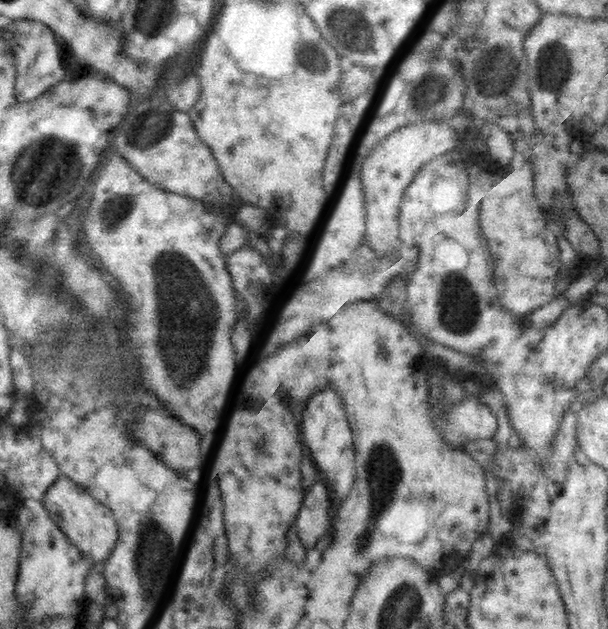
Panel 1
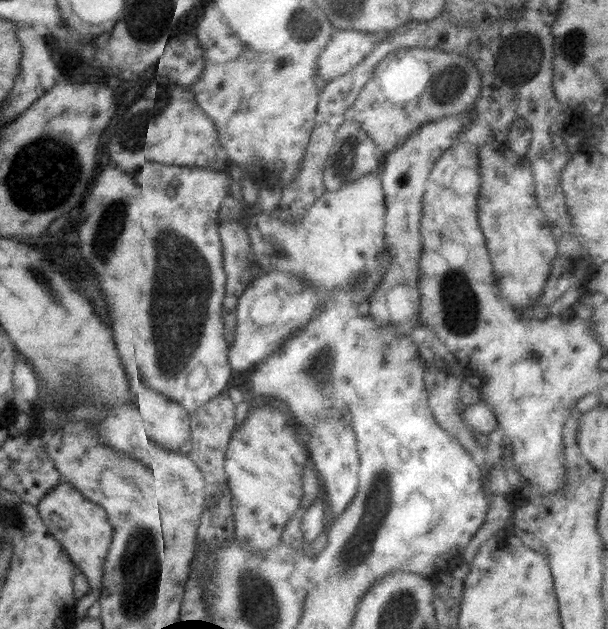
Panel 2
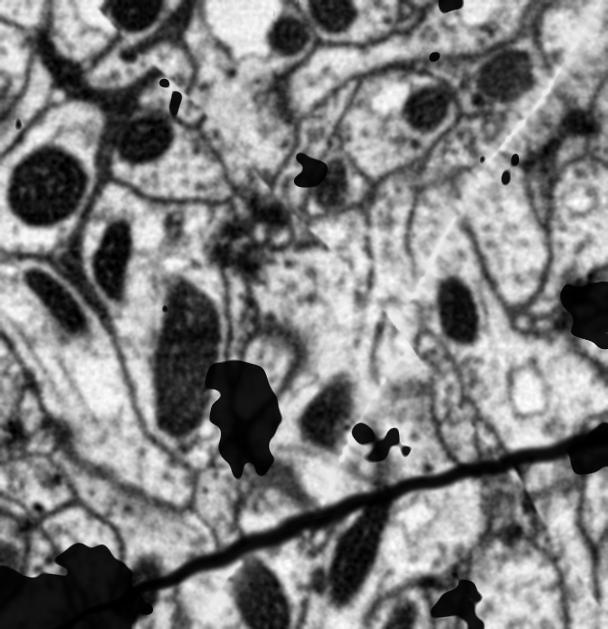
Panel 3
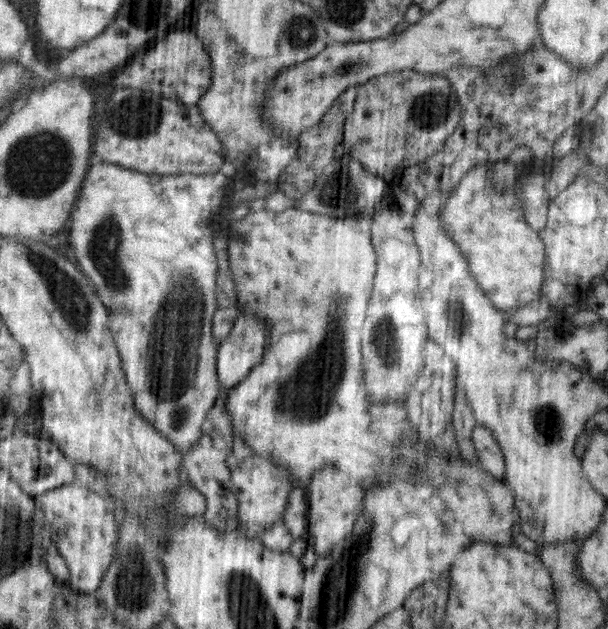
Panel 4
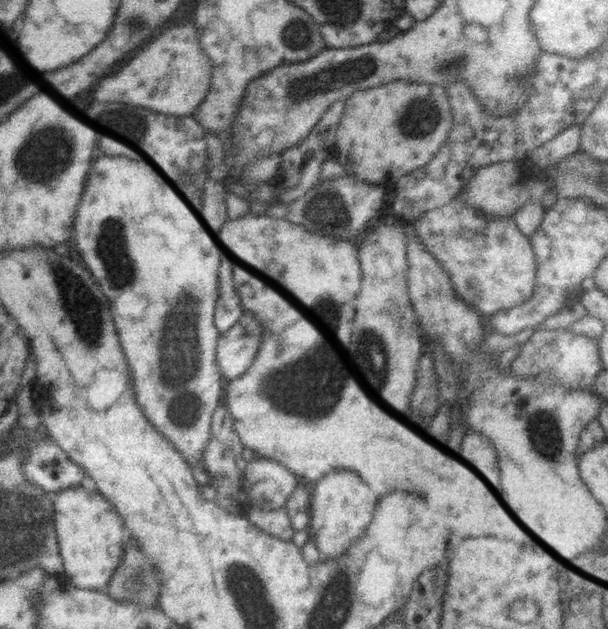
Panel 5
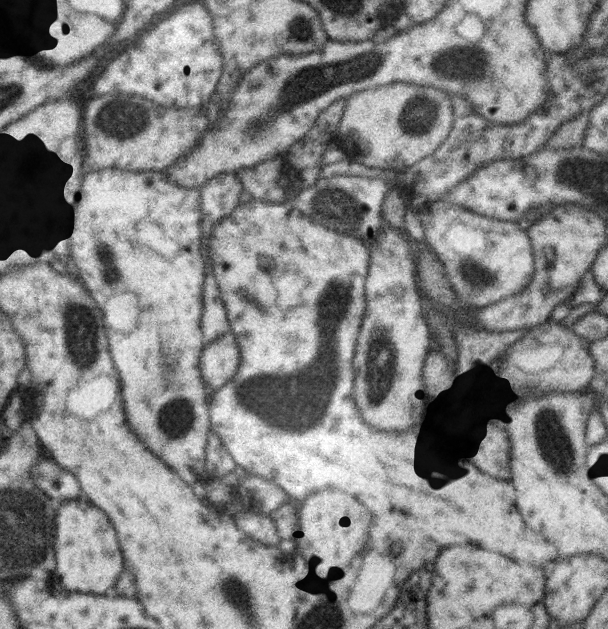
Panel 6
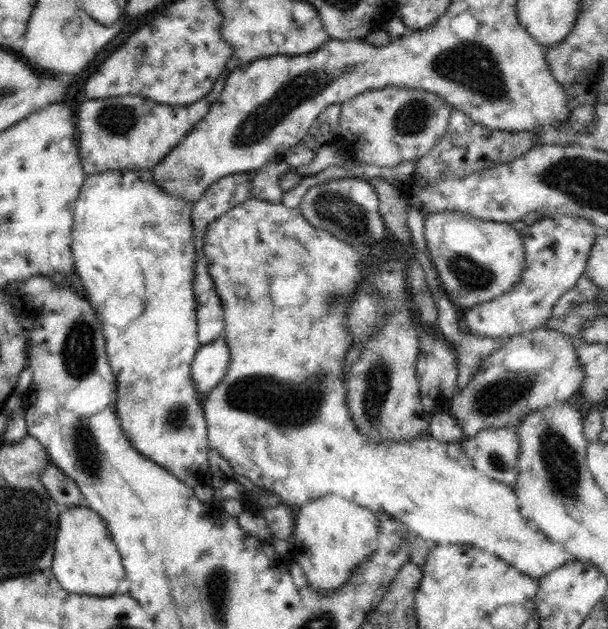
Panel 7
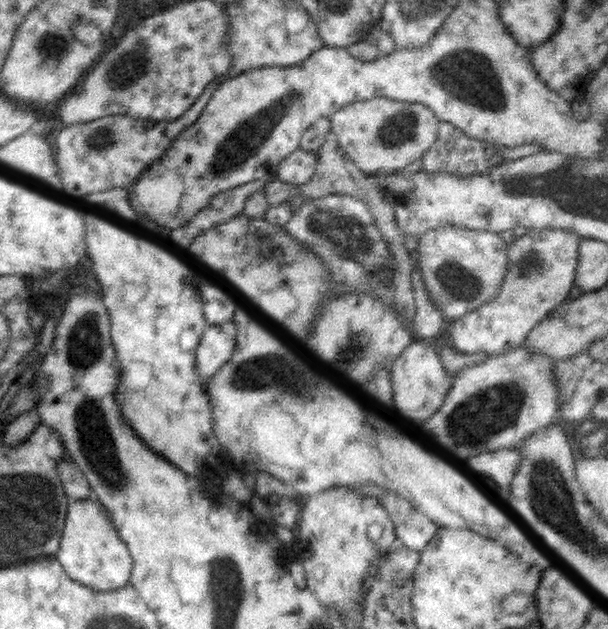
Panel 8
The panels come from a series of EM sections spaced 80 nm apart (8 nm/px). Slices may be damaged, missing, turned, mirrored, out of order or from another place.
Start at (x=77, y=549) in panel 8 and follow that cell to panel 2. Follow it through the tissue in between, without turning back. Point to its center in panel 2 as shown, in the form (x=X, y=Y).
(x=83, y=529)

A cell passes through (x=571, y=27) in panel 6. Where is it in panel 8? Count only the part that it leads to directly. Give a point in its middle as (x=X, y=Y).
(x=532, y=11)

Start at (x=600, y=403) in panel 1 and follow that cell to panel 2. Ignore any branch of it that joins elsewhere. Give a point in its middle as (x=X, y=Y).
(x=603, y=437)

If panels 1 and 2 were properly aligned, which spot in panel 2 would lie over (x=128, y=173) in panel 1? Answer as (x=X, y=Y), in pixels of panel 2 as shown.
(x=127, y=174)

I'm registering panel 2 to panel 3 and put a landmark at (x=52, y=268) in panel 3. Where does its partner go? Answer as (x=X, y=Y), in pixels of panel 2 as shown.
(x=45, y=257)

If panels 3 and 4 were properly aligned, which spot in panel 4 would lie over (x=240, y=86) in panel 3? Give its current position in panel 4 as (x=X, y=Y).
(x=252, y=86)

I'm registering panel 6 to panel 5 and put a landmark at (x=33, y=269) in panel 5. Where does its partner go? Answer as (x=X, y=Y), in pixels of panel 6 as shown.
(x=29, y=274)

